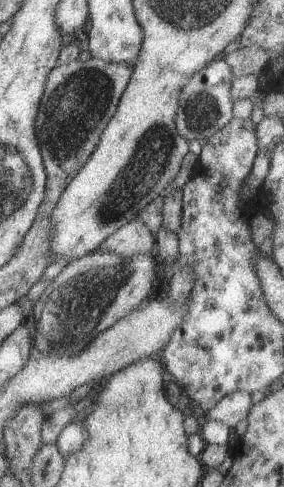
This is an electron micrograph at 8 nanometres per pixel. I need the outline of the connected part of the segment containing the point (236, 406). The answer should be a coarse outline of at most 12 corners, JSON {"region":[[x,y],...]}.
{"region":[[246,392],[227,394],[207,420],[229,428],[247,418],[253,402]]}

